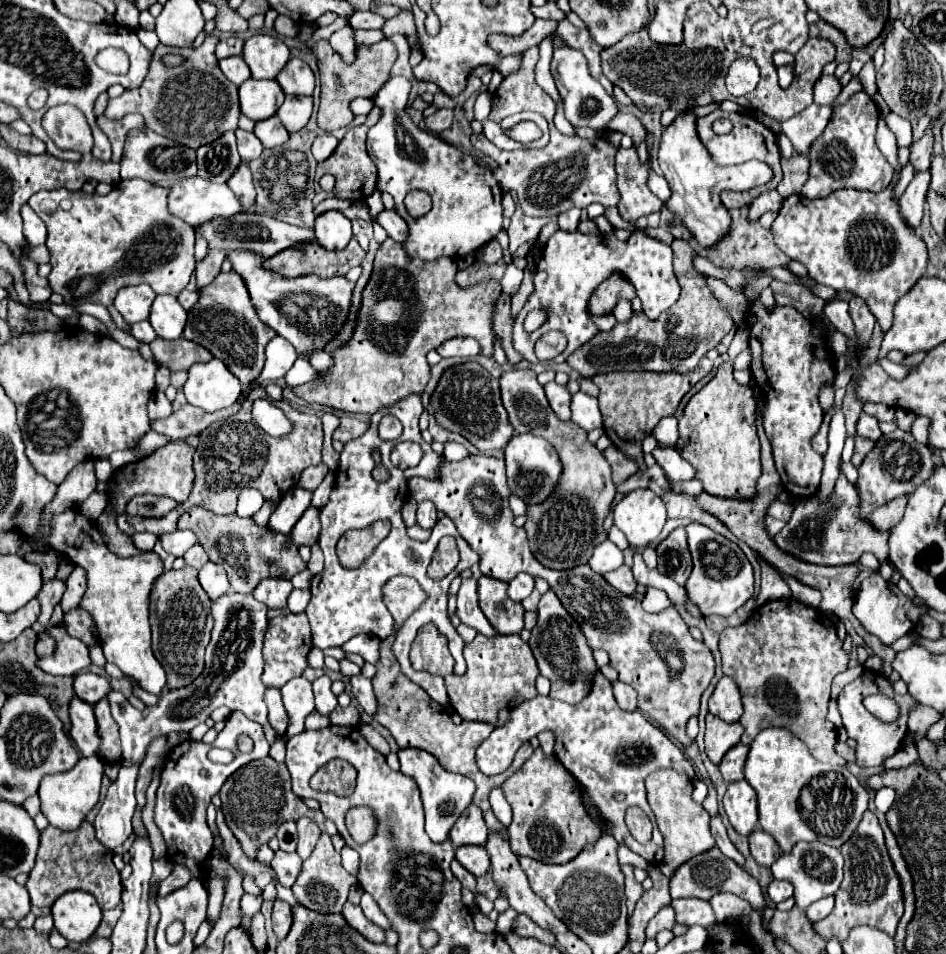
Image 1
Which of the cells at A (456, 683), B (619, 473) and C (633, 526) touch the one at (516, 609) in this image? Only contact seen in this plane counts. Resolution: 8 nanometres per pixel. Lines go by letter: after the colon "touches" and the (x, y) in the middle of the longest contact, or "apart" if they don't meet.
A: touches (508, 634)
B: apart
C: apart

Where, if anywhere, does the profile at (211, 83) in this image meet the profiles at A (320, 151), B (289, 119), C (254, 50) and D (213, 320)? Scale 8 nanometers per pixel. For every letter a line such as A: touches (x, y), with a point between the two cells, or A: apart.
A: apart
B: apart
C: apart
D: apart

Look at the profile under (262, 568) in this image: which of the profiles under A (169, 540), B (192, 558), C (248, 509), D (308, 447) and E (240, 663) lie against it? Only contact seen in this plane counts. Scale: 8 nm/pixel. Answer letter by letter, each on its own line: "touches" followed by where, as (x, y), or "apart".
A: touches (189, 530)
B: touches (204, 550)
C: touches (242, 516)
D: touches (203, 508)
E: touches (240, 592)

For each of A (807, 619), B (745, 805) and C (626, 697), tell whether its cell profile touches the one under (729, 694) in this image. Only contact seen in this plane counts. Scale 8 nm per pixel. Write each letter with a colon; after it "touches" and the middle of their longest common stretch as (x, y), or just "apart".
A: touches (739, 694)
B: apart
C: apart

